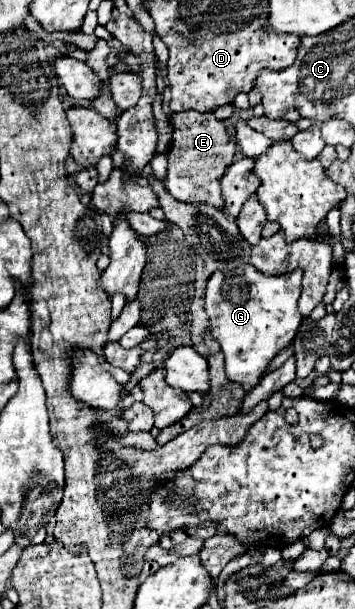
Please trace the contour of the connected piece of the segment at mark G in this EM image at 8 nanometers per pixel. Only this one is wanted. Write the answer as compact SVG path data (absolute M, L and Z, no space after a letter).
M249 264L233 274L215 270L207 280L205 310L211 322L211 336L221 344L229 380L241 384L247 392L259 384L269 360L295 338L303 320L297 312L299 294L301 270L267 276Z

